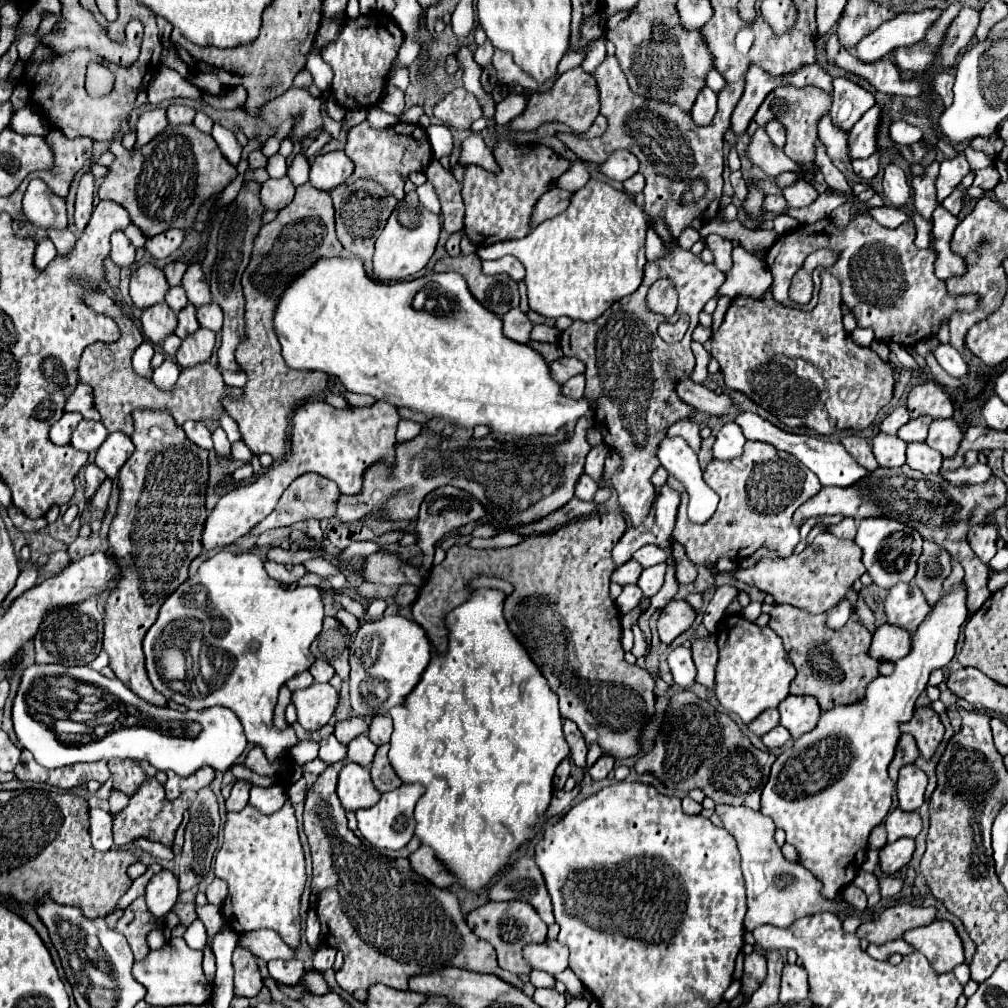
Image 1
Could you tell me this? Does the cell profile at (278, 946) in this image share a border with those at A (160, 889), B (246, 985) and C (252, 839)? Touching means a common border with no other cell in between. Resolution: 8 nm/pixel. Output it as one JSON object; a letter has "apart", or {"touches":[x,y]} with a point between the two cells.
{"A":"apart","B":{"touches":[251,952]},"C":{"touches":[278,935]}}

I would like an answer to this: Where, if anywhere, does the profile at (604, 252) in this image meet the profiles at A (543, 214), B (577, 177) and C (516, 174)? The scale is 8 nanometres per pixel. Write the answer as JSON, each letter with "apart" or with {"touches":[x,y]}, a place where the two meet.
{"A":{"touches":[555,215]},"B":{"touches":[582,186]},"C":{"touches":[505,239]}}

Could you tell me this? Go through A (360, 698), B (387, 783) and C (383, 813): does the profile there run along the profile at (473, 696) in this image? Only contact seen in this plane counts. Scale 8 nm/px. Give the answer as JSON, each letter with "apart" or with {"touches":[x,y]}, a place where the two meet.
{"A":{"touches":[414,686]},"B":{"touches":[391,765]},"C":{"touches":[416,802]}}

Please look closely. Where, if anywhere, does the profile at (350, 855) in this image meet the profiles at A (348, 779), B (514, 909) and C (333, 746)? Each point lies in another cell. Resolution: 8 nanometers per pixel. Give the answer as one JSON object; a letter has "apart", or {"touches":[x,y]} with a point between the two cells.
{"A":{"touches":[336,788]},"B":{"touches":[492,947]},"C":{"touches":[335,761]}}

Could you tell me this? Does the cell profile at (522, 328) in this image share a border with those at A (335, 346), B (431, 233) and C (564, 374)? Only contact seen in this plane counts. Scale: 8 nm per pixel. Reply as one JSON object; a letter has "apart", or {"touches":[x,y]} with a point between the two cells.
{"A":{"touches":[509,337]},"B":"apart","C":"apart"}

